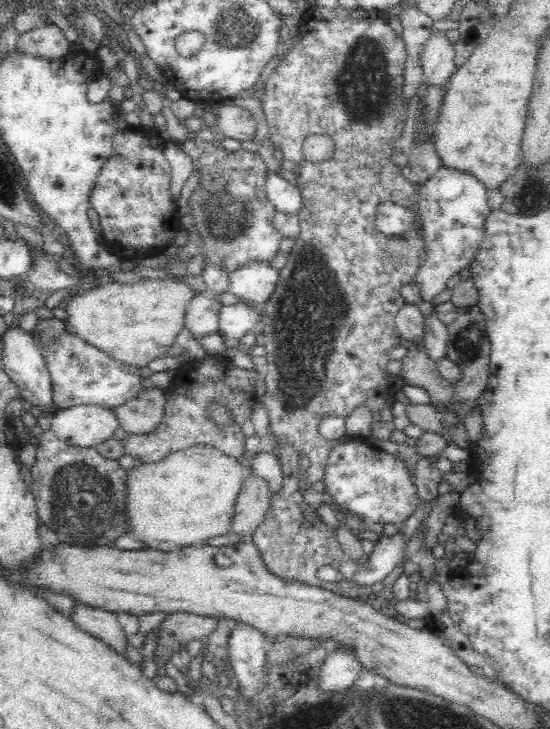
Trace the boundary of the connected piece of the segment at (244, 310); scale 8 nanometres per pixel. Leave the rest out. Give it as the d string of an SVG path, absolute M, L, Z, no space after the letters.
M242 300L228 306L224 305L218 318L218 332L239 341L260 320L256 309Z

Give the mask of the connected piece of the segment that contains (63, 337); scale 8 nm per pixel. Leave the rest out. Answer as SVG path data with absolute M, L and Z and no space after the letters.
M65 331L54 338L48 346L42 346L42 355L52 380L52 401L56 409L68 409L86 404L106 409L122 406L126 401L138 396L143 389L138 369L116 361L98 348L84 343L74 333Z

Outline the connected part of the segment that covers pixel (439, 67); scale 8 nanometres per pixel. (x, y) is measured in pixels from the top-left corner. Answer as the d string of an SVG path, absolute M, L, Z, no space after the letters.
M431 31L421 52L424 80L430 85L446 85L456 72L454 45L446 37L446 31Z

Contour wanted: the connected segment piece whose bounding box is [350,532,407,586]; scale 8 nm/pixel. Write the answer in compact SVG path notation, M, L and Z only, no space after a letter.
M399 532L392 536L381 536L369 554L369 561L365 565L358 565L356 574L350 580L366 586L384 580L402 562L406 546L406 539Z

